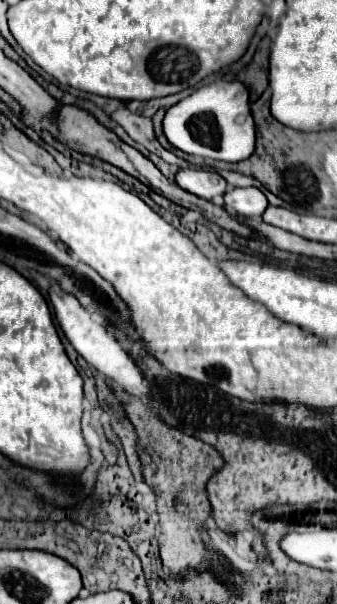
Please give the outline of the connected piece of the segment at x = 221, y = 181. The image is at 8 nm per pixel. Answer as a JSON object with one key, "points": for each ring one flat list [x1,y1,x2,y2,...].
{"points":[[185,168,185,170,177,172,175,182,183,190,187,190,199,198,205,198,205,200,213,200,215,196,223,196,227,190,225,178,221,178,217,172,211,172,211,170]]}

